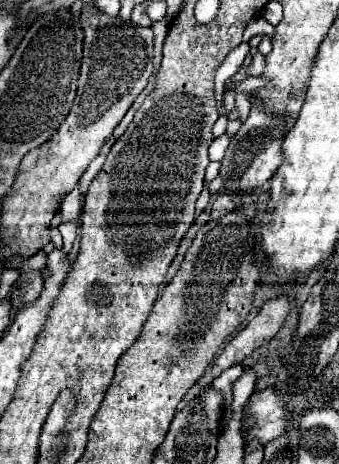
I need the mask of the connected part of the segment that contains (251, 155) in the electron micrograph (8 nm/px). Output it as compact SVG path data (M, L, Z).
M251 105L251 113L247 121L241 125L237 135L231 139L225 151L225 157L221 159L221 169L219 169L219 177L223 179L221 191L229 195L231 193L253 193L263 183L267 183L273 171L277 171L277 167L283 161L281 133L283 133L283 123L277 117L269 117L265 115L265 111L261 111L261 107Z

